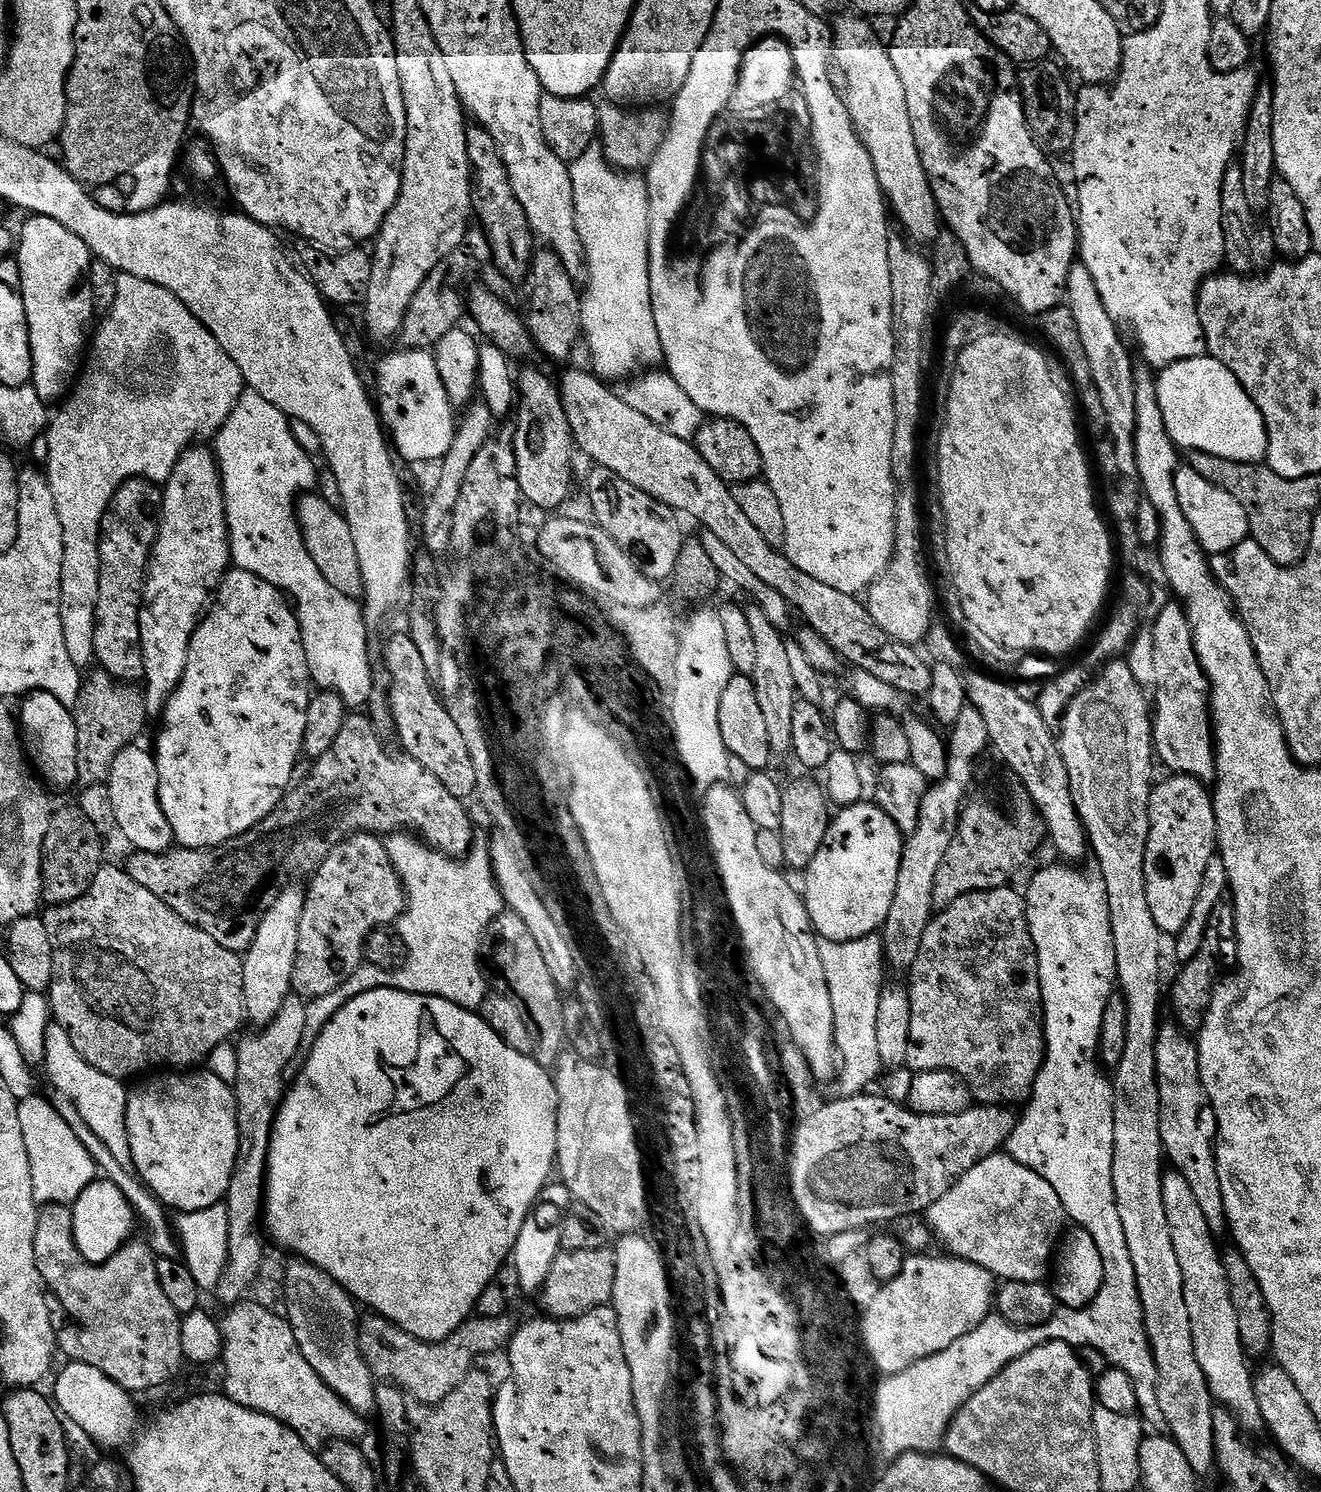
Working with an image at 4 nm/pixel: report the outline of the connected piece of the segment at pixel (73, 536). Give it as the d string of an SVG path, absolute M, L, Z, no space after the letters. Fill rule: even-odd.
M123 274L117 275L116 285L118 286L118 298L114 298L114 306L111 312L103 317L104 320L100 324L100 329L94 332L90 340L90 347L86 352L86 359L82 364L82 371L70 393L70 395L59 405L60 413L51 417L50 423L46 429L46 441L48 440L48 468L46 467L46 475L50 482L50 490L54 490L54 502L58 505L58 522L62 522L62 542L64 543L64 561L62 562L62 582L60 583L60 613L62 614L62 635L66 637L66 650L70 653L70 658L74 662L74 666L78 669L87 669L86 666L95 661L96 651L94 650L94 634L96 633L96 607L98 606L98 582L100 581L100 523L106 514L106 510L110 506L110 502L114 498L114 494L119 488L126 483L127 480L133 480L139 476L143 480L149 480L151 484L163 486L168 483L170 474L174 474L174 466L178 466L178 462L182 458L182 454L187 452L197 442L204 442L207 438L215 437L220 427L226 422L226 418L230 418L230 414L234 410L234 406L238 402L240 395L246 391L246 385L242 378L242 370L238 370L238 366L234 366L234 358L230 358L230 354L226 354L226 350L222 350L222 346L218 346L218 338L214 338L214 334L210 334L210 330L206 330L206 326L202 326L202 322L198 322L198 318L194 318L194 314L190 314L190 310L186 310L186 306L174 294L170 294L170 290L166 290L162 286L154 286L154 282L146 282L142 278L134 278Z

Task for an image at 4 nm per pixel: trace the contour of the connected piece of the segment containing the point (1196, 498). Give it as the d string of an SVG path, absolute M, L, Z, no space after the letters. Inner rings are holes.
M1177 468L1174 490L1178 494L1178 506L1182 506L1182 514L1186 514L1186 522L1190 522L1205 552L1212 556L1223 556L1249 539L1246 510L1242 510L1242 506L1238 506L1238 502L1233 496L1226 494L1226 490L1214 486L1214 482L1206 482L1206 478L1202 478L1202 474L1197 474L1193 468Z

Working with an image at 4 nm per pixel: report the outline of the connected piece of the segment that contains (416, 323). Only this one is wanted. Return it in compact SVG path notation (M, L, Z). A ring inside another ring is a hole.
M470 230L464 235L463 246L442 258L434 270L430 270L430 278L422 282L418 294L414 294L414 302L410 302L410 310L400 327L399 343L405 349L435 349L439 340L446 338L450 330L454 330L466 316L466 287L464 283L476 272L476 260L487 261L492 251L483 231Z

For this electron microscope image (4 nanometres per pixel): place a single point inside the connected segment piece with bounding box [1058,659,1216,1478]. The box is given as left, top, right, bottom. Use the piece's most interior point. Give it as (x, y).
(1105, 738)

